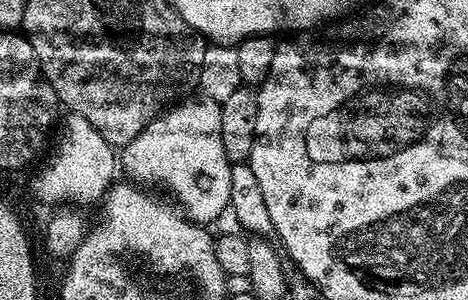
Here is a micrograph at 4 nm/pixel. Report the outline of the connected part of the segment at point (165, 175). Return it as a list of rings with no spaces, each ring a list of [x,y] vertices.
[[[192,95],[155,117],[129,145],[122,149],[122,169],[136,183],[157,181],[164,189],[176,196],[175,204],[186,214],[188,220],[197,223],[215,223],[218,211],[228,204],[228,171],[230,162],[226,151],[220,149],[220,102],[203,95]]]

